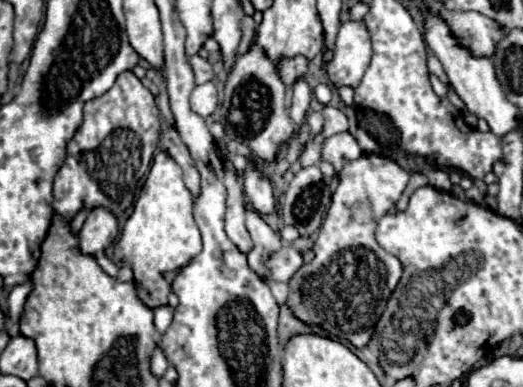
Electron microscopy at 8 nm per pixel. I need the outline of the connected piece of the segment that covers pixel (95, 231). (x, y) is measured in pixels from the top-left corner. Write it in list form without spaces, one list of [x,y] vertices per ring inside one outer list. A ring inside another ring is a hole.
[[[91,211],[79,233],[79,249],[83,255],[95,255],[107,249],[117,237],[117,219],[109,211]]]

